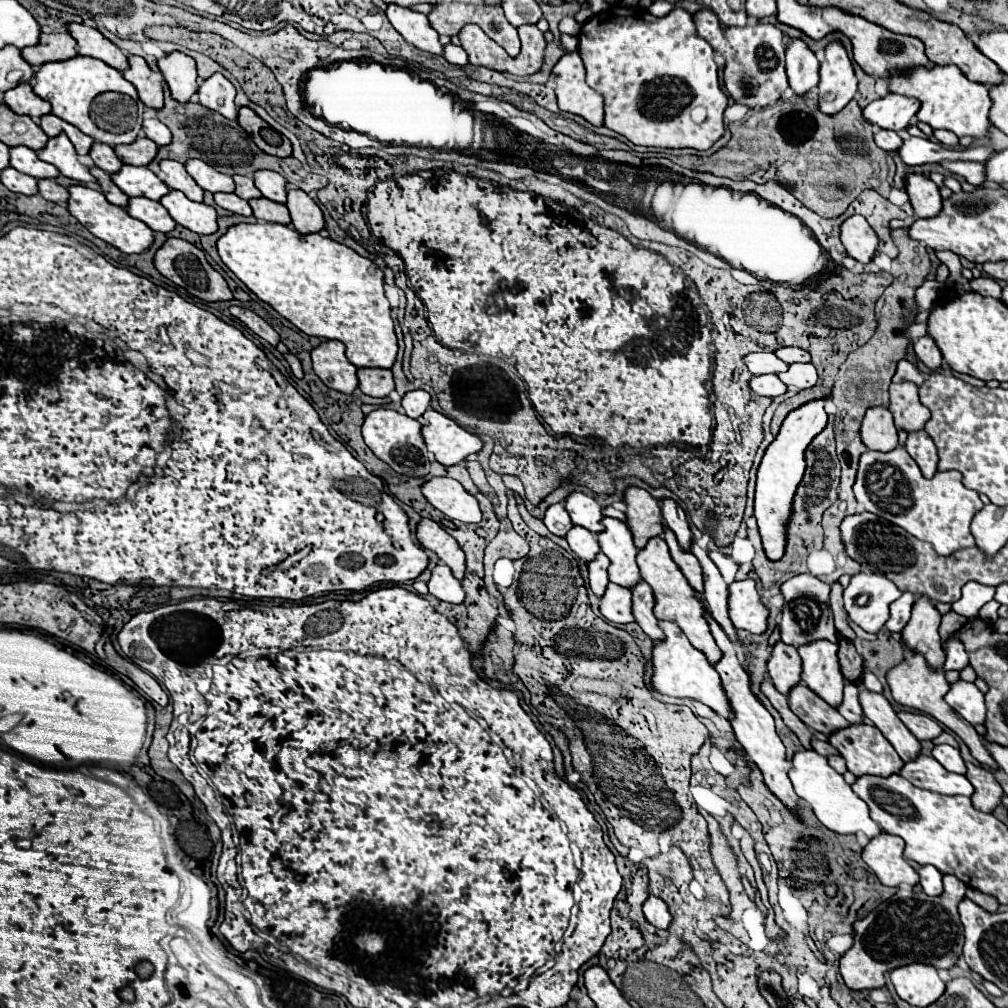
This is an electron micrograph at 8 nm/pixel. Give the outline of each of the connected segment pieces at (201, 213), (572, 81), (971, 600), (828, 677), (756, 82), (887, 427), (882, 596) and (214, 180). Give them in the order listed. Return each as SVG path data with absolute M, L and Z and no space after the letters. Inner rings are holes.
M171 190L167 196L163 196L161 204L177 224L195 234L205 236L217 232L217 214L211 206L203 202L191 202L183 192L177 190Z
M577 52L561 56L561 60L553 66L551 80L563 112L581 116L593 126L603 126L603 96L587 86L583 62Z
M969 582L967 586L963 586L963 596L961 596L961 600L957 600L953 604L953 610L965 618L973 618L979 614L983 604L993 600L993 596L995 596L995 588Z
M811 642L799 650L803 660L801 682L833 708L839 706L845 686L837 662L837 650L839 648L833 642Z
M701 8L693 16L697 34L705 38L717 52L721 52L727 60L725 64L725 88L737 104L745 104L749 108L765 108L775 104L781 94L787 90L787 76L785 76L785 46L783 34L777 26L765 22L749 22L743 28L723 30L719 20L711 10Z
M883 406L867 410L861 424L861 442L869 450L889 452L897 448L897 430L891 418L891 412Z
M857 574L843 592L845 610L849 618L865 632L877 634L889 620L889 606L903 592L887 578L877 574ZM859 596L867 596L865 604L859 604Z
M191 160L185 164L189 176L207 192L217 194L217 192L233 192L235 182L227 174L219 174L213 166L207 166L203 160Z

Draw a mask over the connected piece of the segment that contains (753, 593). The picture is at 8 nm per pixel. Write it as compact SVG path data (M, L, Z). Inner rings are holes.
M755 580L733 582L729 592L729 618L735 628L747 630L751 634L763 634L767 630L769 610L761 602Z

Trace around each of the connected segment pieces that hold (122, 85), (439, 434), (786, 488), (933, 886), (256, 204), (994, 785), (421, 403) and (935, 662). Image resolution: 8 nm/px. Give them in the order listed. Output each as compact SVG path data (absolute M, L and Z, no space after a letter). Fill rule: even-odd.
M75 56L67 62L49 62L47 66L41 66L37 70L33 80L35 80L33 92L53 106L53 114L59 116L61 120L77 126L83 134L95 138L97 142L109 144L109 146L135 142L137 134L121 134L121 132L129 132L135 126L137 110L115 110L115 126L111 126L111 130L107 130L107 132L101 130L103 126L97 128L89 118L89 108L91 108L93 98L103 94L103 92L121 92L121 94L127 94L133 100L137 100L135 86L131 86L131 82L127 82L121 72L113 70L105 62L99 62L97 58L83 58L83 56ZM109 132L113 132L113 134L109 134Z
M429 408L423 414L423 422L425 444L443 466L455 466L483 448L483 440L477 434L467 432L441 412Z
M827 398L823 400L815 400L809 404L799 406L797 410L793 410L777 438L769 444L769 448L765 450L765 456L759 464L757 470L757 490L755 490L755 520L759 526L759 534L761 534L761 542L763 542L763 550L765 556L773 562L781 560L785 554L785 544L787 544L787 524L791 520L791 506L793 506L793 496L795 490L805 474L805 450L811 444L811 440L825 428L827 424L827 414L823 410Z
M921 866L917 874L921 876L921 886L927 896L939 896L943 892L943 876L939 874L939 870L935 870L935 866Z
M253 198L249 200L249 206L253 208L253 216L265 222L273 222L273 224L289 224L289 210L285 206L279 206L277 202L271 202L267 198Z
M967 762L965 776L975 788L975 792L971 796L973 806L983 812L993 812L993 808L999 806L1001 798L1003 798L1003 790L1001 790L995 774L983 766L975 766L975 764Z
M413 390L403 396L403 408L409 418L419 418L429 408L431 396L425 390Z
M919 596L913 604L913 616L903 630L903 644L907 644L913 652L919 652L925 656L927 664L931 668L941 668L945 652L941 648L939 628L941 614L937 612L935 604L927 596Z

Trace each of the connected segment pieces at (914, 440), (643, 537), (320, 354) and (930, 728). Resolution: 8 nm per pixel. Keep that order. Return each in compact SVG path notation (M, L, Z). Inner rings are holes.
M925 430L919 432L911 432L905 444L909 456L917 462L917 466L921 468L921 474L925 478L931 478L937 472L937 448L933 444L933 440L929 438L929 434Z
M629 488L625 494L627 526L633 532L635 546L645 548L647 540L663 534L663 516L659 502L641 488Z
M329 340L311 350L313 370L321 382L337 392L353 394L357 388L357 368L347 360L345 346L341 342Z
M899 712L899 718L901 722L911 730L911 734L917 738L917 740L933 740L937 738L943 728L941 724L927 716L927 714L915 714L915 712Z

